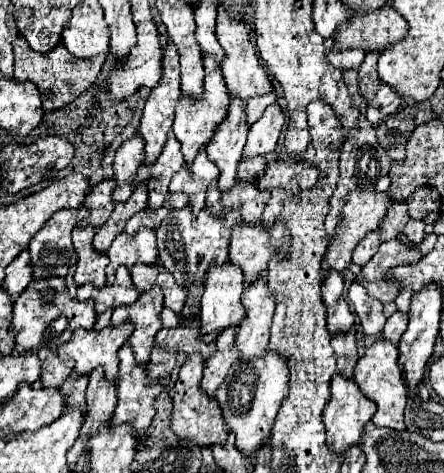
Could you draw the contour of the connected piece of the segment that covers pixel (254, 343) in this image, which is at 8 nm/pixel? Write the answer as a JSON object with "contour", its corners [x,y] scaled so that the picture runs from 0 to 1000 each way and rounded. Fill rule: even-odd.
{"contour":[[[590,588],[590,596],[572,596],[572,605],[559,605],[550,613],[545,643],[554,651],[554,672],[536,689],[527,736],[541,740],[545,761],[563,765],[568,757],[586,757],[604,740],[617,626],[599,613],[599,588]]]}

